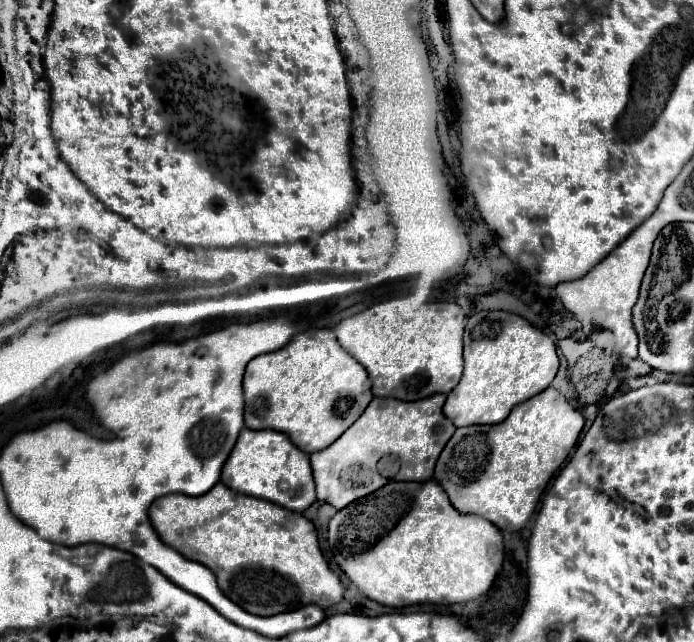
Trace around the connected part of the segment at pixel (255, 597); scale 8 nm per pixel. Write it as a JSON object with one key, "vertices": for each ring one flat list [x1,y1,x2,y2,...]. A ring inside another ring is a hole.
{"vertices":[[216,483,208,493,198,497,172,493,156,499,150,505,150,523,166,545,174,547,186,559,194,559,212,569,216,575,220,575,220,579,224,581,220,583,224,595,228,595,248,613,266,617,284,611,294,611,310,603,328,609,330,605,340,603,344,597,344,585,340,577,328,567,318,547,318,537,312,521,308,521,302,513,288,511,272,501,234,493,224,483]]}

